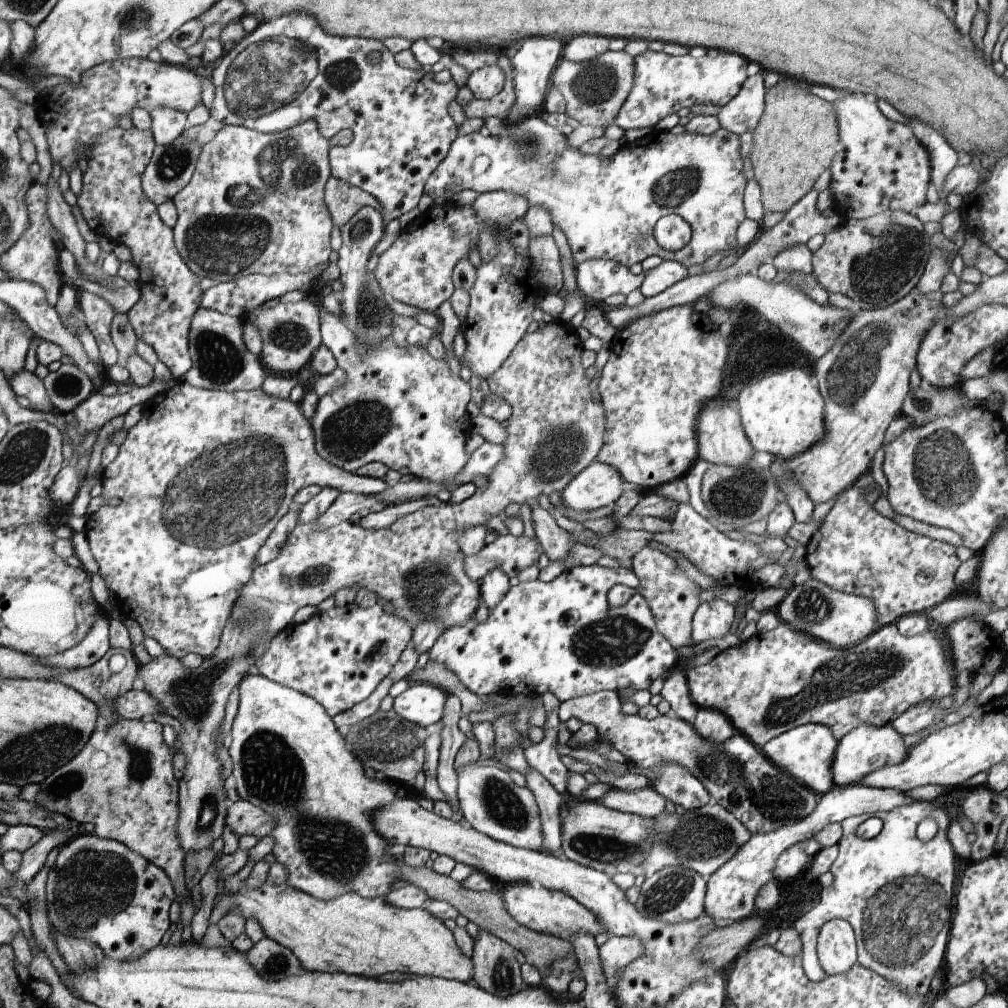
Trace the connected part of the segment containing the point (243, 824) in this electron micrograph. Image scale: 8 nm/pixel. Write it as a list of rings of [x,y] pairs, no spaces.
[[[242,799],[231,803],[226,822],[230,830],[238,836],[247,834],[262,839],[269,835],[275,826],[272,815],[264,812],[260,807]]]

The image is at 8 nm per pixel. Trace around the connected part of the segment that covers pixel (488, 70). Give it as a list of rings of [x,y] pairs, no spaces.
[[[486,65],[470,74],[467,82],[468,88],[474,93],[476,99],[491,99],[502,92],[506,75],[498,65]]]

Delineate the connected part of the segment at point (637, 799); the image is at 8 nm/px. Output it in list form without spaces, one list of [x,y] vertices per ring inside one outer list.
[[[651,785],[634,792],[610,789],[601,799],[602,804],[608,808],[640,815],[651,820],[666,812],[666,799]]]

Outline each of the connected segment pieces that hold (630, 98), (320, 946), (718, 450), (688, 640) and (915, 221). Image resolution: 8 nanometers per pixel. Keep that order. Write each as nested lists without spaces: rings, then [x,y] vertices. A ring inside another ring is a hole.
[[[647,49],[633,59],[633,85],[613,120],[625,131],[654,126],[685,106],[716,104],[723,107],[739,94],[746,80],[746,60],[738,53],[728,51],[708,51],[706,55],[695,58],[690,53],[669,55]]]
[[[264,883],[256,889],[245,885],[238,893],[224,892],[222,898],[215,899],[209,922],[217,922],[225,918],[230,911],[238,911],[243,919],[254,918],[262,926],[266,937],[271,938],[289,948],[300,961],[304,970],[321,973],[346,973],[378,978],[390,973],[404,973],[409,976],[440,977],[456,979],[465,983],[473,982],[473,958],[466,956],[457,944],[453,931],[443,921],[434,916],[426,907],[422,909],[399,909],[388,904],[383,897],[369,899],[358,893],[349,892],[329,901],[321,901],[308,893],[288,886]]]
[[[711,400],[706,405],[705,411],[702,411],[698,419],[698,444],[701,447],[701,455],[699,456],[705,463],[715,465],[728,465],[729,467],[738,469],[746,465],[746,462],[754,456],[755,450],[748,442],[744,434],[744,425],[740,424],[740,417],[736,410],[732,410],[730,406],[720,406],[718,410],[718,402]]]
[[[646,545],[631,560],[632,571],[640,578],[638,592],[649,601],[657,617],[658,628],[666,638],[673,641],[674,648],[694,645],[692,639],[693,616],[700,606],[698,595],[700,589],[679,568],[678,563],[668,554]]]
[[[886,211],[867,219],[848,218],[839,229],[825,234],[824,243],[813,254],[813,275],[826,292],[846,294],[852,298],[856,308],[887,307],[917,286],[932,251],[928,239],[923,222],[910,213]]]

